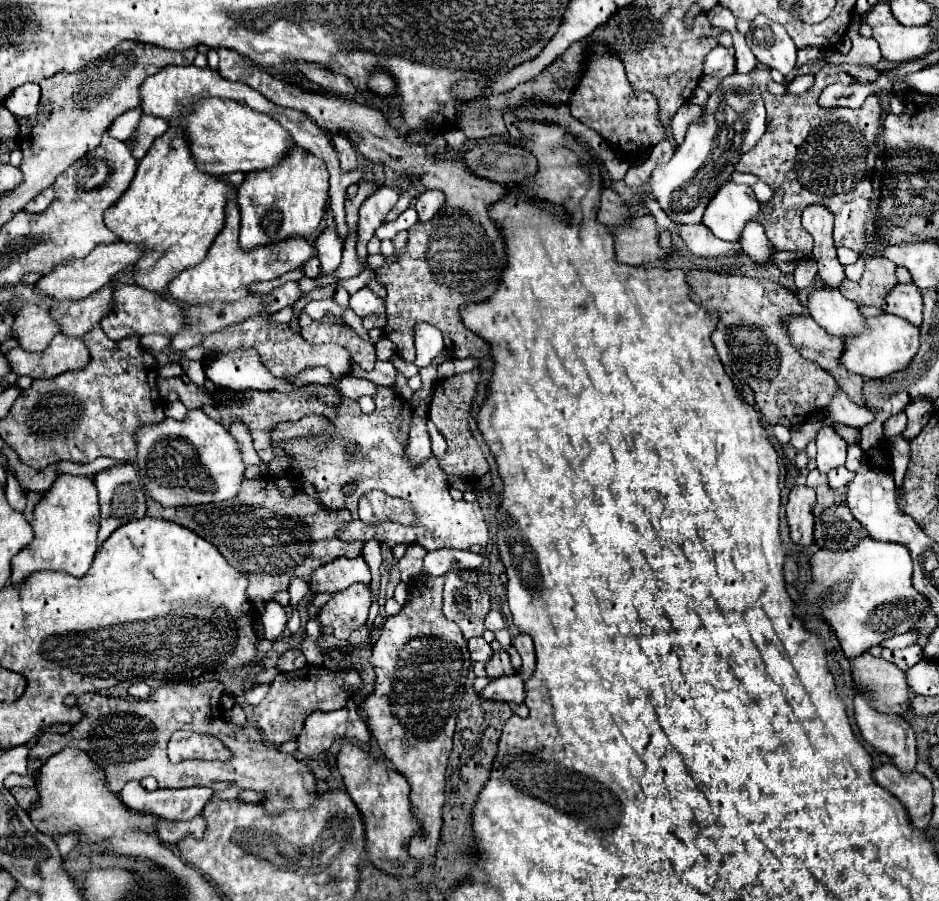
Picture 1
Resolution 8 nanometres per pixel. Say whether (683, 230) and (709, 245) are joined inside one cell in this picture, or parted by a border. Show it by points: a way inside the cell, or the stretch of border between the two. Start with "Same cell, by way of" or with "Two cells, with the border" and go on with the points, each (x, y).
Same cell, by way of (694, 239)

